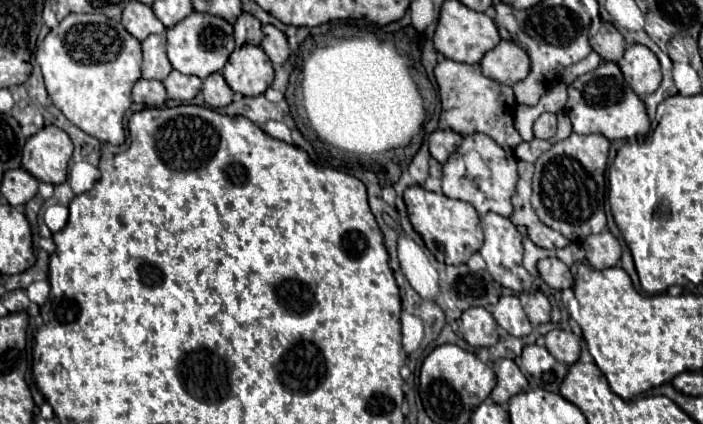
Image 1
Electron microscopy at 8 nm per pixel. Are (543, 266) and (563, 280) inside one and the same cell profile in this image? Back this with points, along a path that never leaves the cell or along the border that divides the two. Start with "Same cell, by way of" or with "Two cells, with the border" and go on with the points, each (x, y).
Same cell, by way of (557, 278)

